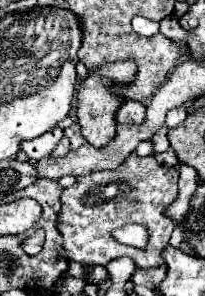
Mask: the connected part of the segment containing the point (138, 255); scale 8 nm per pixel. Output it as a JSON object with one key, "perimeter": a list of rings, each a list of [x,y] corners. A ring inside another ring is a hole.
{"perimeter":[[[131,152],[125,162],[115,170],[103,170],[87,176],[79,176],[77,184],[65,188],[63,210],[57,228],[63,236],[63,248],[69,260],[81,264],[109,264],[115,258],[129,256],[137,268],[155,268],[165,264],[161,250],[167,246],[175,222],[165,214],[165,210],[179,196],[177,190],[177,168],[163,168],[155,158],[141,158]],[[125,224],[141,224],[149,232],[147,248],[121,246],[113,238],[113,230]]]}

